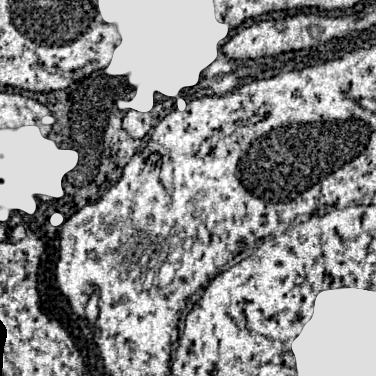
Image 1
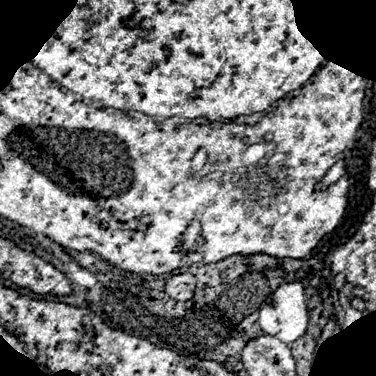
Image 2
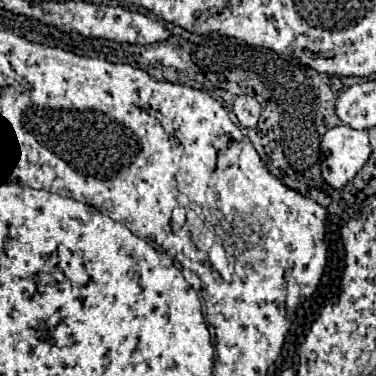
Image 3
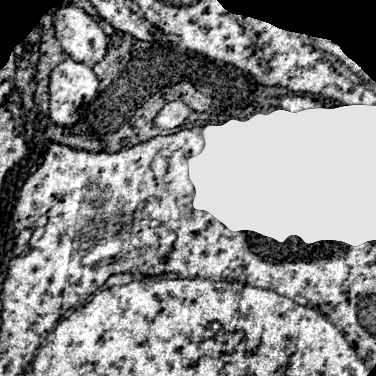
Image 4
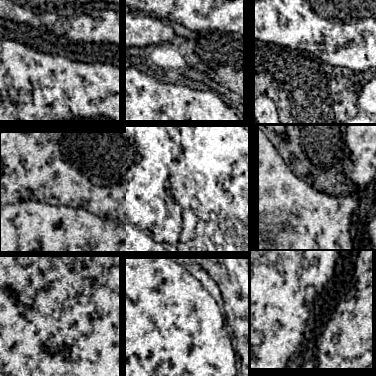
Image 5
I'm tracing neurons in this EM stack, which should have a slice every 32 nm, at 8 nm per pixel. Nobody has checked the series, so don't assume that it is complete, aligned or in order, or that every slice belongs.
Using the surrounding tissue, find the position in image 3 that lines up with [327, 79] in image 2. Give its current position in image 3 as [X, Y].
[226, 361]

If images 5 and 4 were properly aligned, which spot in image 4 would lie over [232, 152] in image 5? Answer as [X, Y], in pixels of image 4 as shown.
[171, 161]

